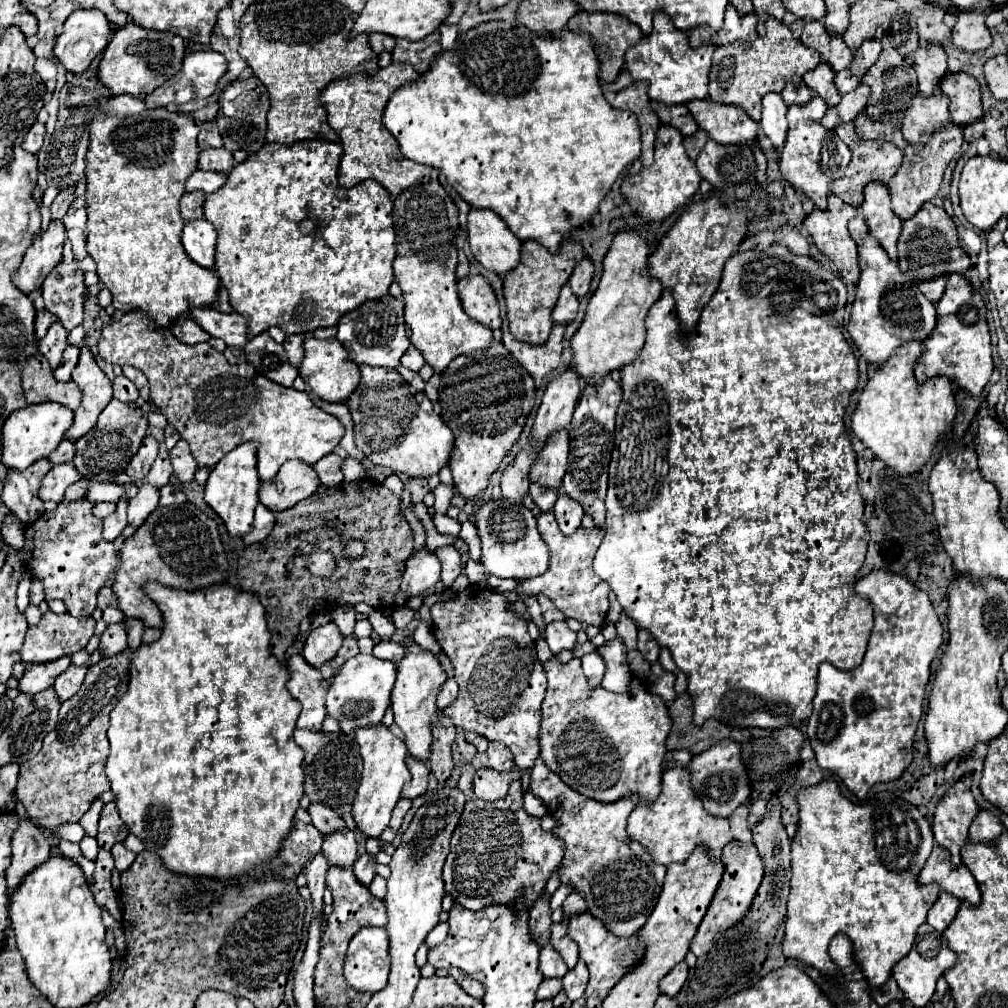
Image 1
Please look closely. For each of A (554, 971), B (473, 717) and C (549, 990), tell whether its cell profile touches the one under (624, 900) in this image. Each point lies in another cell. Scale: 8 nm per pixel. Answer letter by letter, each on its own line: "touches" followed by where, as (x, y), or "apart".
A: apart
B: touches (535, 761)
C: apart

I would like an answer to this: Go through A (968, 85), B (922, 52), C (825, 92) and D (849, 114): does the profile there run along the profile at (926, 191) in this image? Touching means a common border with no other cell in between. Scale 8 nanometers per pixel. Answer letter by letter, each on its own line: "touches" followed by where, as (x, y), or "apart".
A: apart
B: apart
C: apart
D: apart

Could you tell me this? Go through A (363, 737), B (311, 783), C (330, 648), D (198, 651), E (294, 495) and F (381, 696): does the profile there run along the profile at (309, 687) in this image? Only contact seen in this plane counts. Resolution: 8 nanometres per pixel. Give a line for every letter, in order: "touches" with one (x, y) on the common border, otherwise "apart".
A: apart
B: touches (308, 729)
C: touches (308, 662)
D: touches (292, 695)
E: apart
F: touches (324, 698)

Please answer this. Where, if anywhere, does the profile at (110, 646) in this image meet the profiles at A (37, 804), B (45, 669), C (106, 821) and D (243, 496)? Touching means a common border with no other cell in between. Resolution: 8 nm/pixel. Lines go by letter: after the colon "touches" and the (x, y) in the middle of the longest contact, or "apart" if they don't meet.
A: touches (115, 653)
B: apart
C: apart
D: apart

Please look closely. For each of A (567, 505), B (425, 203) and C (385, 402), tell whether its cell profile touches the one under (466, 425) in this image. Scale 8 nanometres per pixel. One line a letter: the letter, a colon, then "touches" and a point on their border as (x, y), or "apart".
A: apart
B: touches (466, 354)
C: touches (452, 435)

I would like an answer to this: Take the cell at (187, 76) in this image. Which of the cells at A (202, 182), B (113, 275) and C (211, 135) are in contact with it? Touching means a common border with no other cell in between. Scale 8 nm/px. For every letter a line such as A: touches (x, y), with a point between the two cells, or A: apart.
A: apart
B: touches (152, 108)
C: apart

